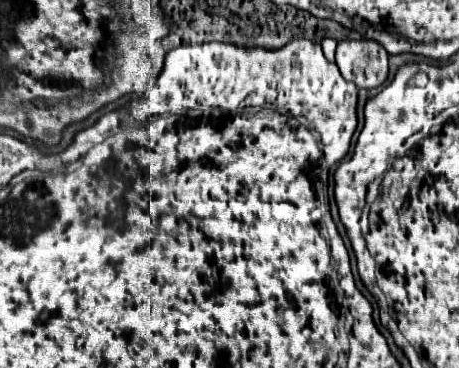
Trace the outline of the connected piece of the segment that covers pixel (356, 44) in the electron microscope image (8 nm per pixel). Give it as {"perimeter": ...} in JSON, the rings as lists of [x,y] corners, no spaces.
{"perimeter":[[[372,38],[340,40],[336,64],[346,80],[366,90],[378,88],[388,76],[388,52]]]}

